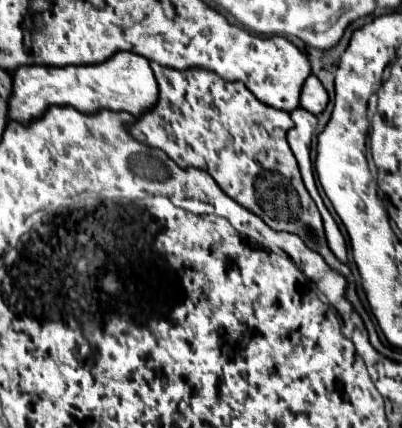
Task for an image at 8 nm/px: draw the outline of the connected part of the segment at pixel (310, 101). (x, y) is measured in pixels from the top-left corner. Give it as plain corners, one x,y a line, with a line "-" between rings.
310,75
302,87
302,97
300,97
300,107
308,109
312,115
320,115
324,107
328,105
328,93
318,81
318,77

